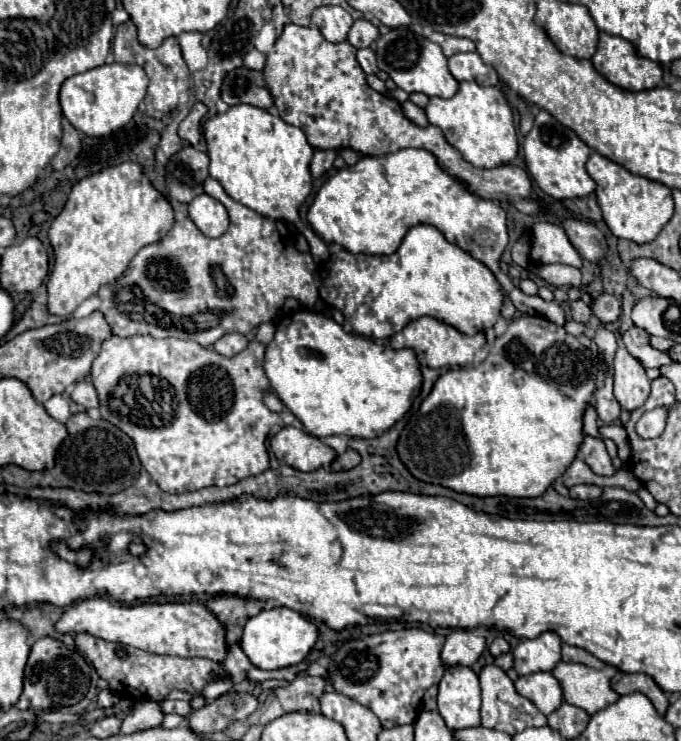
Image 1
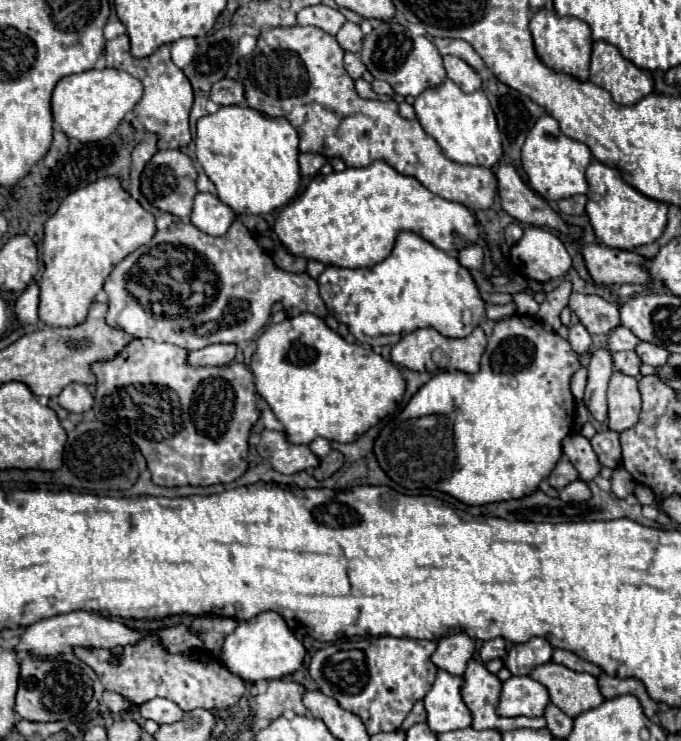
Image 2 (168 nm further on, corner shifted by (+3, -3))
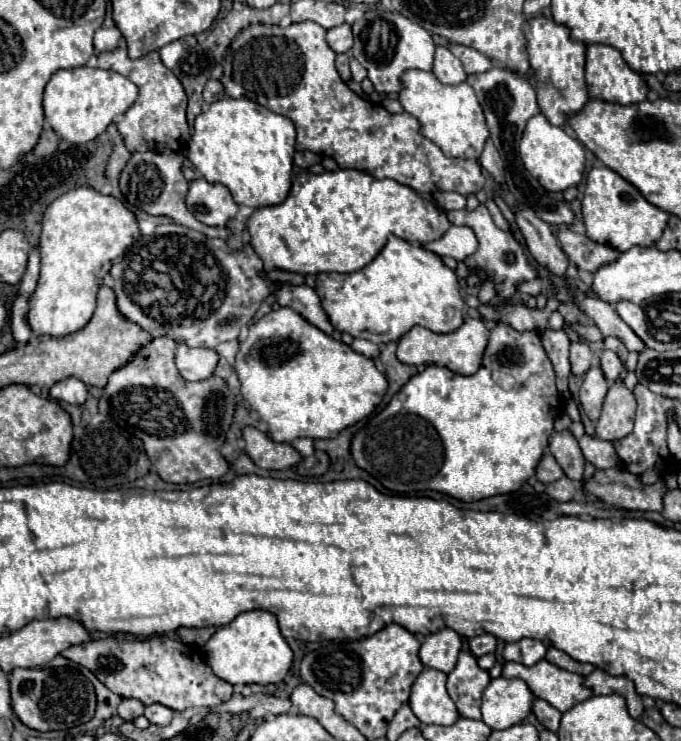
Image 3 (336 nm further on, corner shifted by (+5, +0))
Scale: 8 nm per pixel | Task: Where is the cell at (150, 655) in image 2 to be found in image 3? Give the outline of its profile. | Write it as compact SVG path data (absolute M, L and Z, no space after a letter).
M114 636L90 640L80 646L70 646L62 652L64 658L88 668L96 678L120 698L136 698L144 706L162 704L172 710L192 706L216 708L232 698L232 684L220 680L198 652L188 650L180 640L154 636L144 640L120 640Z

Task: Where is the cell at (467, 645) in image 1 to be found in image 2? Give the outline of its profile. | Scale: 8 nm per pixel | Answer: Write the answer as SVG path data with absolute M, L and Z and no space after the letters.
M466 633L444 637L432 655L432 663L452 675L464 675L468 661L474 655L474 641Z

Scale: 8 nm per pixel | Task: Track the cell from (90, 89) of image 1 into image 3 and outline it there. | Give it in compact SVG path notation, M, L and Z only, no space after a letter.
M102 68L58 70L44 90L44 116L52 130L70 144L86 144L100 136L114 116L124 114L138 98L138 86L118 72Z

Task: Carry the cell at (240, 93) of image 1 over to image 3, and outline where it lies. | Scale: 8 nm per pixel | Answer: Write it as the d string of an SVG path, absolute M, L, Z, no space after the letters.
M208 80L206 86L204 86L204 92L202 92L202 98L206 104L212 104L216 100L220 100L224 96L224 86L220 84L220 80Z

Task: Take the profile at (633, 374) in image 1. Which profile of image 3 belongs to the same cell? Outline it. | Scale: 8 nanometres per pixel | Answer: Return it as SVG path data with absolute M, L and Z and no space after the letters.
M614 384L604 400L600 420L596 422L596 436L600 440L620 440L632 432L636 400L632 390L624 384Z

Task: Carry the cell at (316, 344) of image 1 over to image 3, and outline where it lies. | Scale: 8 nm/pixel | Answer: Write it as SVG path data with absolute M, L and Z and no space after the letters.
M288 306L272 310L250 326L248 338L240 342L234 370L240 380L242 398L268 424L268 436L274 442L286 444L296 438L336 438L346 426L366 418L382 402L388 388L386 376L370 358L354 352L342 342L336 342L332 336L326 336Z

